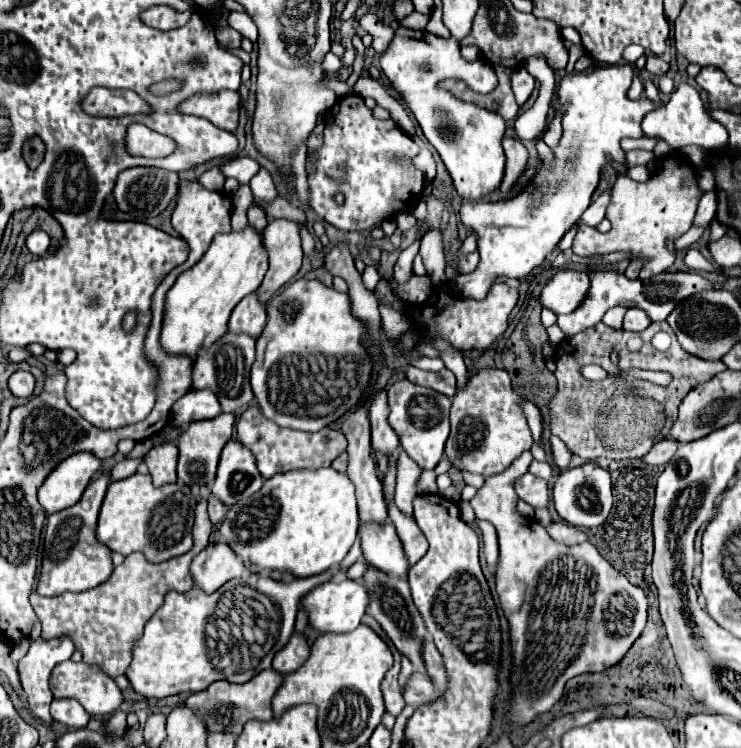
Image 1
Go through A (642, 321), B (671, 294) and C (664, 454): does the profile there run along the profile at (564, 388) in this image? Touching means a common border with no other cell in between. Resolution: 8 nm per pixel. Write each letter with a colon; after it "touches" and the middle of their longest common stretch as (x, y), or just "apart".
A: touches (645, 328)
B: touches (584, 331)
C: touches (654, 445)

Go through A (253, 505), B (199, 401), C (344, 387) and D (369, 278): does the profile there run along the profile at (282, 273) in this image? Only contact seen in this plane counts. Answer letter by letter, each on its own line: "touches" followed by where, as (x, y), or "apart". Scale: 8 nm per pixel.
A: apart
B: apart
C: touches (281, 288)
D: apart

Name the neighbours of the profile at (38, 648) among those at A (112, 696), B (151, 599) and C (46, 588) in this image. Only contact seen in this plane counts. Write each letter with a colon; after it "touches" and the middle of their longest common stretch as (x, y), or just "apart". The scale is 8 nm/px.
A: touches (50, 675)
B: touches (62, 635)
C: apart

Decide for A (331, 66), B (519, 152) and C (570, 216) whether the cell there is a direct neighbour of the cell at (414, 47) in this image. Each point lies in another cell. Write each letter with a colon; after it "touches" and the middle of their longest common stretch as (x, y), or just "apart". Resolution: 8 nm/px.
A: apart
B: touches (505, 160)
C: touches (475, 200)

